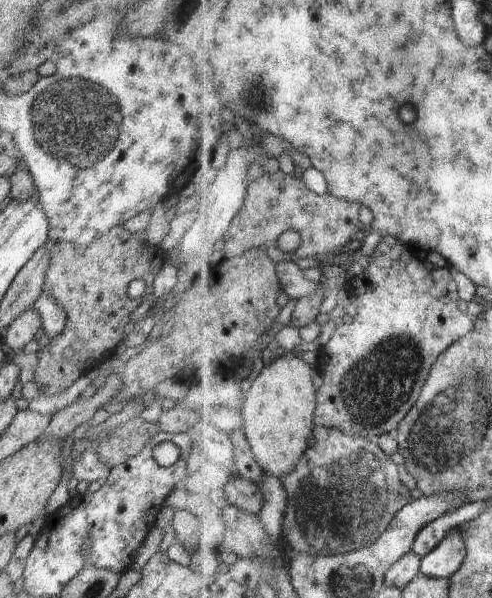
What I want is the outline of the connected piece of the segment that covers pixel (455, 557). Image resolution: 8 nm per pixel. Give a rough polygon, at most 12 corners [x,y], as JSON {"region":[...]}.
{"region":[[460,529],[422,559],[422,574],[453,578],[468,550]]}

